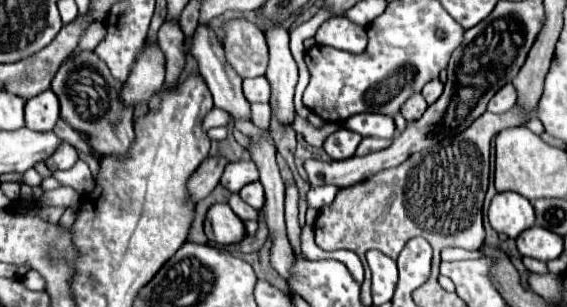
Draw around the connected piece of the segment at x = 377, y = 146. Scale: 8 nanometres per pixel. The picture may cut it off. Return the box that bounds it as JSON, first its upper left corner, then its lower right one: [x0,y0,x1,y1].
[356,138,392,156]

